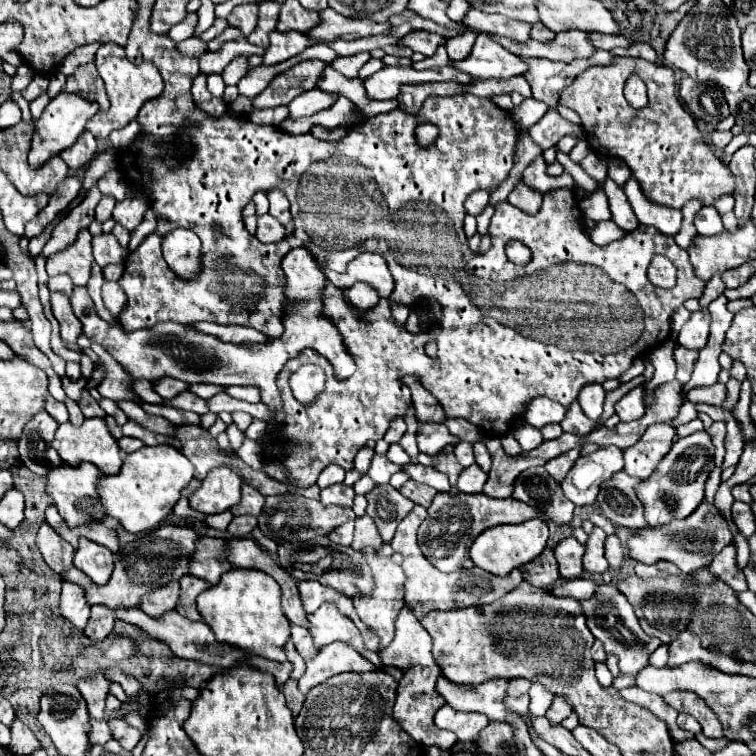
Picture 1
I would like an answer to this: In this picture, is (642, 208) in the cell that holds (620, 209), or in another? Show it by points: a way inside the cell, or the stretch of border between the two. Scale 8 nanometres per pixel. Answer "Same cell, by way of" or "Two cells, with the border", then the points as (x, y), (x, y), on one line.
Two cells, with the border (622, 186), (623, 191), (627, 196), (628, 202), (631, 204), (631, 207), (635, 215), (637, 216), (637, 219), (640, 221), (640, 224)

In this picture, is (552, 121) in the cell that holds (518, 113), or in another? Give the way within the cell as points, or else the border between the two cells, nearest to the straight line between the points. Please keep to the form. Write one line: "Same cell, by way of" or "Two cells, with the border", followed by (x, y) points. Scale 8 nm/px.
Two cells, with the border (528, 129), (531, 128), (535, 123), (537, 123), (537, 121), (540, 121), (541, 117), (545, 115), (549, 108)

